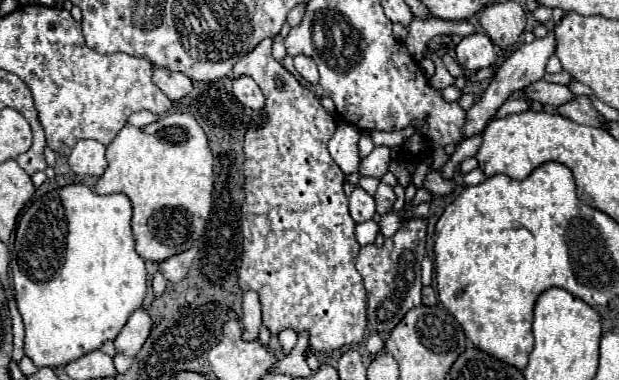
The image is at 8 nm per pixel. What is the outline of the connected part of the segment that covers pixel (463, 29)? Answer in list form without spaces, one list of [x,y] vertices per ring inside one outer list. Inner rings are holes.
[[[431,17],[427,21],[423,19],[413,19],[411,25],[409,25],[409,35],[405,39],[405,47],[409,49],[411,57],[415,61],[421,61],[425,55],[423,51],[427,49],[427,43],[435,37],[435,35],[445,35],[445,33],[455,33],[455,35],[461,35],[461,37],[467,37],[475,31],[475,27],[469,23],[469,21],[445,21],[445,19],[437,19],[437,17]]]

